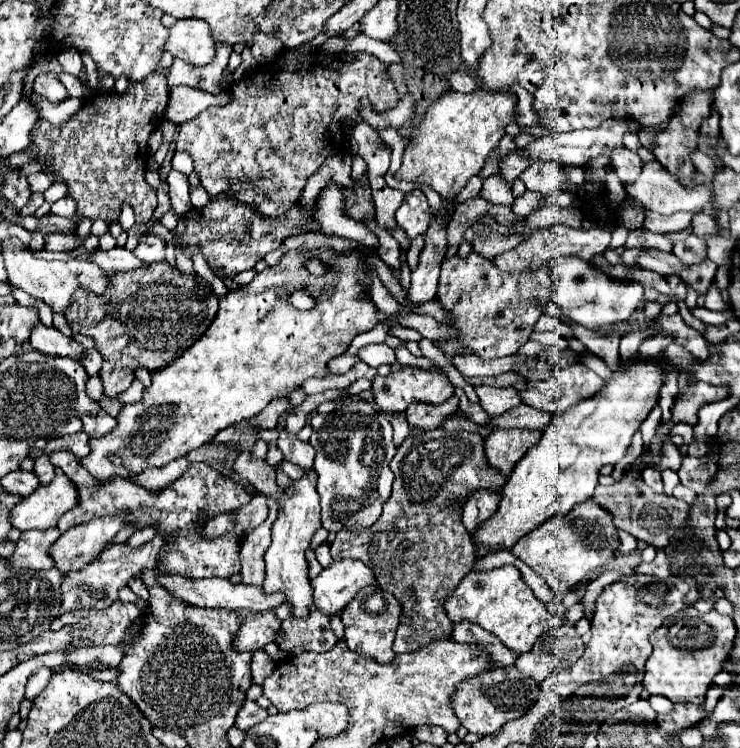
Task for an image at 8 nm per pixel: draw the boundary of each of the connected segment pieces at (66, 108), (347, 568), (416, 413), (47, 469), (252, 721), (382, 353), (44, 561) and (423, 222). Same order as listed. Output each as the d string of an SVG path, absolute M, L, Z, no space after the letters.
M32 95L30 99L42 109L42 117L46 121L50 121L52 125L60 125L60 123L68 121L70 117L74 117L82 109L82 99L74 99L74 97L68 97L62 103L50 103L38 95Z
M334 561L330 567L322 569L318 577L312 579L314 605L324 615L336 615L366 585L376 585L376 581L374 573L370 573L362 561Z
M450 397L442 405L426 405L426 403L416 403L408 405L406 415L410 427L420 427L420 429L436 429L450 413L458 409L458 397Z
M46 453L40 455L34 463L34 471L40 477L40 483L44 483L44 485L50 483L54 479L54 465L50 461L50 455L46 455Z
M244 701L240 711L238 711L238 717L236 717L236 727L242 729L242 731L248 731L266 717L268 717L268 711L260 709L256 705L256 701Z
M385 344L385 348L376 348L372 347L373 352L370 352L370 349L364 349L360 351L360 359L372 367L378 367L382 363L390 365L392 363L392 355L394 355L394 349L390 349L388 345Z
M56 527L48 531L24 531L16 543L16 551L10 563L20 569L52 569L54 559L50 557L50 547L58 539L58 535L60 531Z
M420 189L406 193L402 205L396 211L396 221L398 221L398 225L402 225L406 229L410 239L424 235L426 229L430 227L432 217L434 217L434 213L426 201L426 195Z

